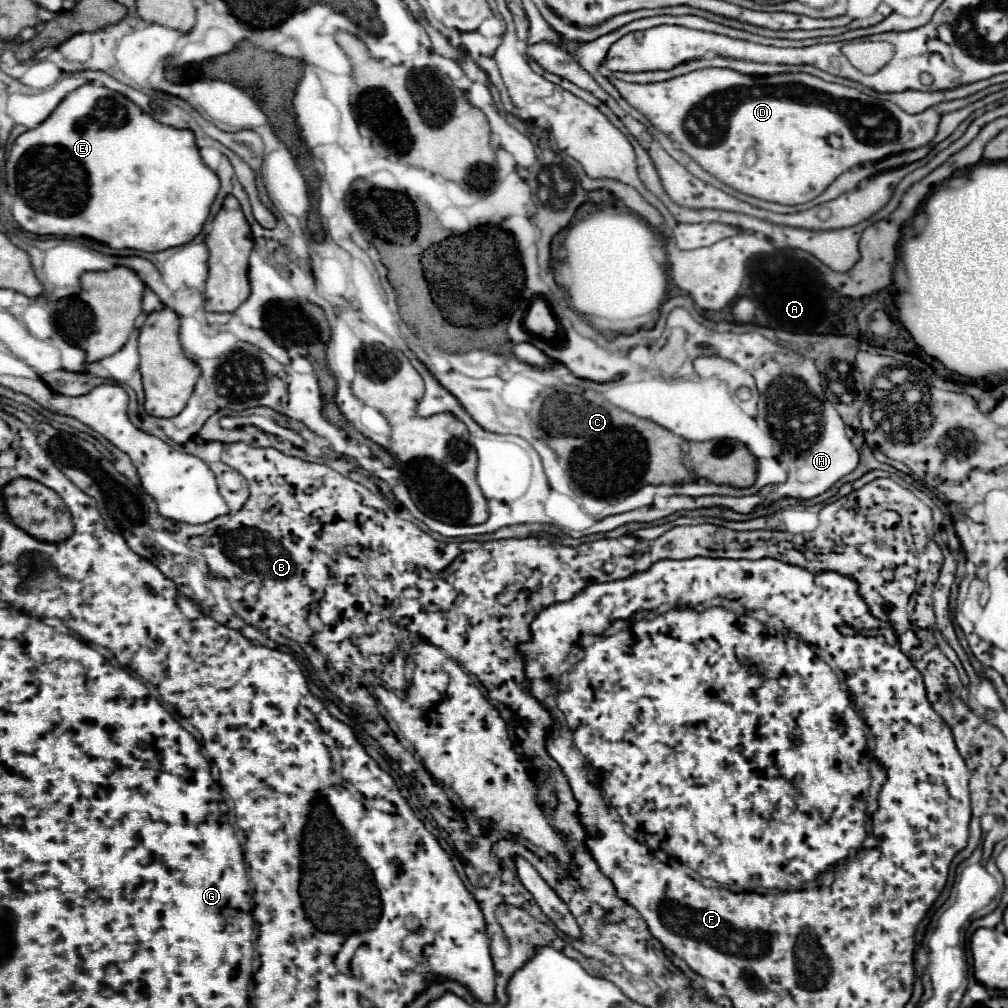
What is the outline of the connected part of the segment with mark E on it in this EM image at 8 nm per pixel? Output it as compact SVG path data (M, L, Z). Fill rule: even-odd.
M83 84L77 90L69 92L45 122L41 122L33 130L23 132L13 142L5 170L7 170L7 176L5 176L7 192L13 196L11 212L23 230L41 234L41 236L71 236L71 238L87 236L87 238L99 240L111 248L133 248L133 250L143 250L143 252L161 252L161 250L191 242L201 232L201 228L209 216L209 208L219 192L219 178L213 170L209 170L203 164L191 130L179 130L173 126L165 126L165 124L153 120L149 114L141 112L141 108L137 108L129 98L125 98L105 86L95 86L95 84Z

